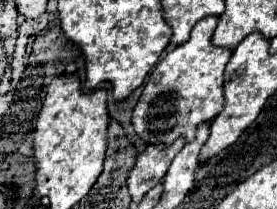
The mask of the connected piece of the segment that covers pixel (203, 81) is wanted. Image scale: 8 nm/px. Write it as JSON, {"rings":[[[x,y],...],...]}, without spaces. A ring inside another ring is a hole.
{"rings":[[[218,16],[200,20],[192,28],[190,40],[166,52],[166,56],[148,74],[142,96],[132,114],[134,130],[144,142],[170,144],[178,136],[184,136],[190,142],[200,122],[210,122],[216,114],[222,112],[224,66],[228,64],[232,50],[212,44],[216,22]]]}

